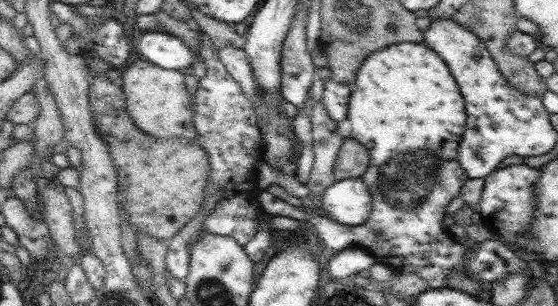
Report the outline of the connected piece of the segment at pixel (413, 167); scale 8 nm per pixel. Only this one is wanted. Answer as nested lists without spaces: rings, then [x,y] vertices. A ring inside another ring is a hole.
[[[402,42],[375,50],[360,66],[351,95],[344,131],[370,153],[370,164],[362,174],[362,181],[372,195],[372,212],[366,222],[353,227],[337,226],[328,216],[321,214],[314,216],[312,222],[322,240],[322,247],[339,252],[351,247],[363,248],[369,251],[376,264],[389,266],[402,274],[417,274],[429,288],[448,288],[451,273],[489,288],[467,267],[471,254],[479,249],[481,243],[472,237],[455,237],[442,224],[448,203],[461,193],[469,179],[457,158],[467,118],[464,99],[446,63],[423,42]]]

